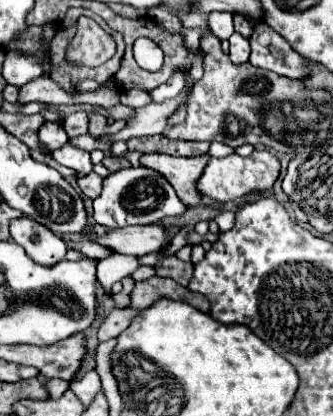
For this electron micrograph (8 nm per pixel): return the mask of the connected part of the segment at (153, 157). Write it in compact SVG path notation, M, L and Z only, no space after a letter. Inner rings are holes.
M149 153L149 155L141 157L139 165L159 171L173 185L179 199L187 207L195 207L201 203L201 193L197 191L197 181L203 175L207 161L209 161L209 155L171 157L165 153Z

